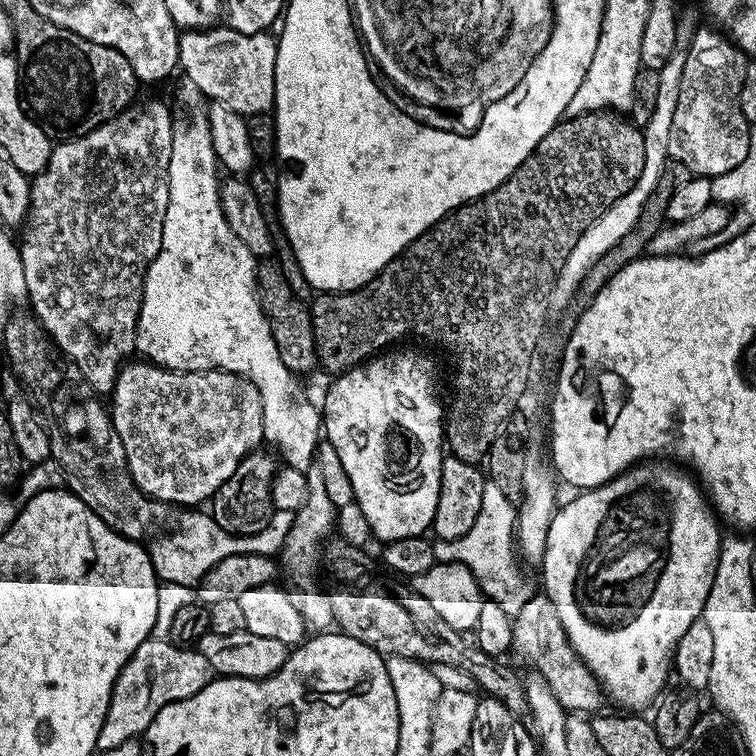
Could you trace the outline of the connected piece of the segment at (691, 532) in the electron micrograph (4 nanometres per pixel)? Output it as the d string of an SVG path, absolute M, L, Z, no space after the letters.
M652 458L647 462L632 465L628 471L623 472L621 476L615 476L610 482L576 494L569 504L561 503L557 507L556 513L552 515L550 530L546 534L546 550L542 561L542 569L544 568L543 595L548 596L550 602L554 602L554 606L558 610L558 618L562 621L562 628L566 630L568 641L572 643L572 649L580 655L580 661L600 681L603 695L607 699L609 696L620 707L617 709L644 710L640 708L646 707L647 704L655 705L658 697L665 691L664 683L668 680L668 672L670 676L673 671L678 642L682 638L682 634L686 634L686 630L690 630L690 626L694 626L694 622L703 617L706 598L710 594L710 586L714 582L716 563L720 557L722 543L722 535L720 536L720 528L716 525L716 520L718 521L717 513L710 507L710 501L703 487L683 467L664 458Z

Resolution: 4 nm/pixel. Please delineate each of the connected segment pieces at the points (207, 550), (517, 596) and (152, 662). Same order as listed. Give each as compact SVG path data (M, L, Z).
M204 510L185 511L188 513L184 516L184 532L176 532L173 536L165 535L159 541L159 543L161 542L160 552L153 551L151 553L152 565L157 577L165 585L167 585L166 583L199 585L200 581L204 579L204 575L214 566L218 566L218 562L222 562L222 558L230 558L230 554L260 552L264 556L272 556L279 553L280 547L284 545L284 539L290 534L293 518L291 512L276 510L273 511L270 522L258 534L235 536L222 530L222 526L218 526L218 522L214 522L214 518L207 511L200 511Z
M485 483L482 490L482 510L478 510L478 519L466 534L456 542L458 548L457 563L465 564L474 574L480 591L485 597L502 606L508 615L515 617L522 606L534 594L534 588L528 585L526 577L520 573L521 561L516 547L516 514L517 505L498 486Z
M168 638L156 639L144 640L126 662L126 667L132 668L132 728L128 728L128 724L124 724L124 728L108 728L104 720L98 734L97 749L114 750L114 746L122 746L122 742L143 737L162 706L198 694L198 690L214 679L210 662L195 647L173 644Z

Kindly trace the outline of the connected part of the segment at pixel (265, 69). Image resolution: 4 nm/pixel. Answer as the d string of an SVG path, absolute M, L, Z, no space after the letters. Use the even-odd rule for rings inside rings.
M223 26L188 30L180 36L179 67L183 75L189 76L198 85L200 93L209 101L230 106L230 110L245 118L271 113L276 102L276 42L277 37L268 32L255 32L247 36Z

